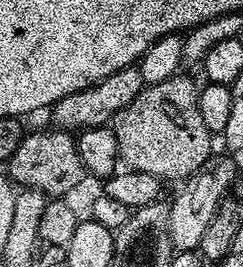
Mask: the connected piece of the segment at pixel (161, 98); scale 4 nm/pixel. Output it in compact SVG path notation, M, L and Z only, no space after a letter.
M187 73L170 77L166 81L158 81L158 85L145 85L111 121L111 129L118 141L119 162L125 168L142 173L154 173L162 181L177 179L183 181L193 175L197 169L213 154L213 132L206 129L202 121L202 112L198 109L200 87Z

